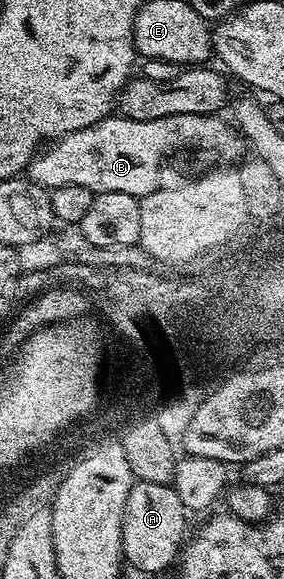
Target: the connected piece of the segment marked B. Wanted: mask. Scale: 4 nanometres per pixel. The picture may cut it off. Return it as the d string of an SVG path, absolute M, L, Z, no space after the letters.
M113 113L95 125L87 125L87 129L67 133L61 139L50 142L44 150L34 155L28 165L27 175L34 183L46 189L63 185L83 185L83 189L91 189L94 193L127 193L142 197L162 186L161 158L172 151L185 151L188 147L194 147L195 150L209 155L213 165L229 165L240 160L242 136L228 122L226 123L217 115L176 115L159 117L155 121L135 121Z

